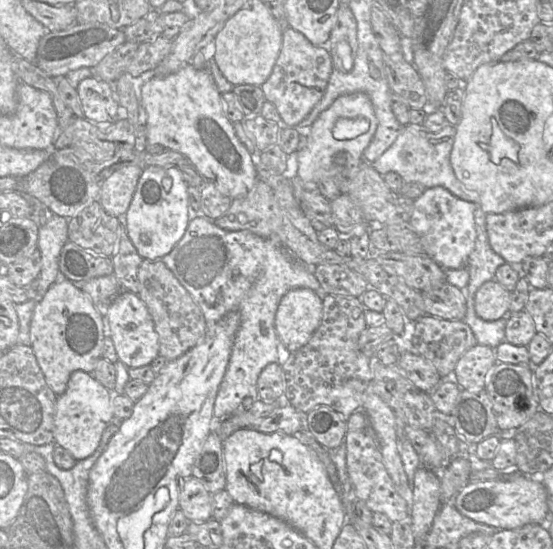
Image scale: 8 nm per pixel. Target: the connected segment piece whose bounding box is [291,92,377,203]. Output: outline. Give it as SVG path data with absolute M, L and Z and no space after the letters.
M365 93L338 97L314 121L308 135L301 137L297 150L297 175L291 180L294 196L299 203L304 190L318 188L321 181L341 175L353 179L363 161L363 152L377 129L377 119L370 98Z

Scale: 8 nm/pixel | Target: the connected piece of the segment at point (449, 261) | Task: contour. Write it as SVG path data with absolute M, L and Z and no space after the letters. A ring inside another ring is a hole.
M441 186L426 188L424 193L414 200L408 223L419 237L424 254L441 268L448 270L467 267L476 241L472 203L458 198Z

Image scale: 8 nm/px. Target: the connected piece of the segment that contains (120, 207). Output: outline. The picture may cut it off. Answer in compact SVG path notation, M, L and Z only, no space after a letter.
M137 165L123 166L102 180L98 201L108 214L120 217L127 212L143 170Z

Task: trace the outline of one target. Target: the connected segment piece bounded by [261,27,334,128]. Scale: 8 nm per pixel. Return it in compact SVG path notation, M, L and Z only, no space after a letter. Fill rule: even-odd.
M291 27L282 36L282 48L276 64L261 88L266 101L277 108L283 124L293 128L320 102L334 67L326 46L313 45L302 33Z

